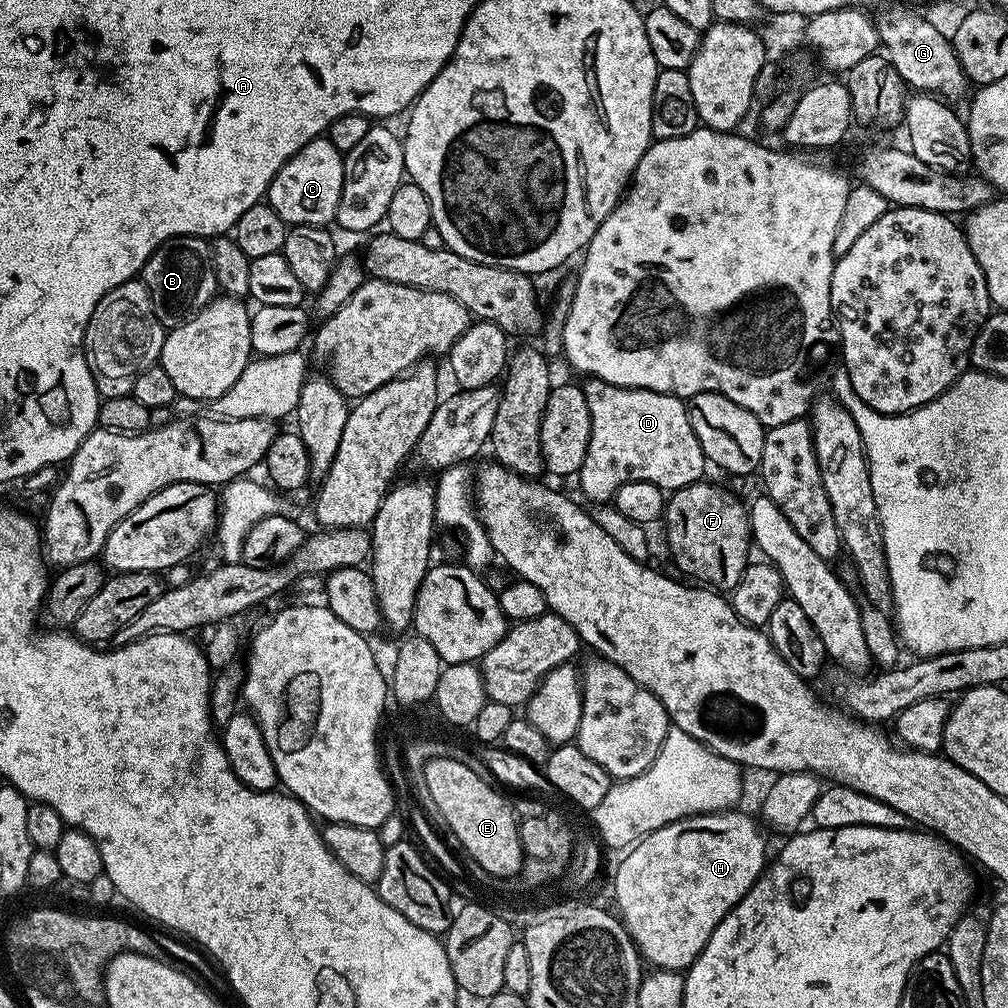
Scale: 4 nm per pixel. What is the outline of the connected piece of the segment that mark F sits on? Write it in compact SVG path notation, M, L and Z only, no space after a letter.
M704 483L687 484L667 497L662 519L668 533L670 560L686 575L693 576L696 579L693 581L703 582L716 590L731 590L750 563L748 544L750 548L753 539L748 508L745 501L727 487Z

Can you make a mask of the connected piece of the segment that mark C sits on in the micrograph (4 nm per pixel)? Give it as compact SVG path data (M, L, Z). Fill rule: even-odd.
M317 138L306 142L294 158L287 160L274 174L274 182L270 182L266 202L282 218L285 224L305 224L323 228L331 225L338 214L338 206L342 198L344 185L344 157L326 138Z

